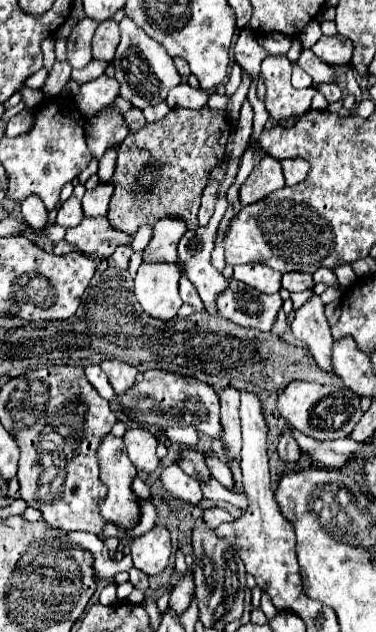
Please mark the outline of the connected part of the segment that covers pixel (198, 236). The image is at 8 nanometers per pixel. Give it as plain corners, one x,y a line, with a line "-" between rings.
220,185
220,193
218,193
218,199
216,199
216,211
214,211
210,223
208,223
206,227
198,227
196,231
188,231
188,233
180,239
180,245
178,245
178,257
180,257
180,261
182,261
184,267
186,267
186,277
194,283
194,287
196,287
196,291
198,291
202,303
204,303
204,309
206,309
206,313
210,313
210,315
216,315
216,311
218,311
218,309
216,309
216,297
230,285
228,279
222,277
222,273
216,271
216,269
212,267
212,263
210,263
210,253
212,253
214,241
216,241
216,235
218,235
218,225
220,225
220,221
222,221
226,209
228,209
226,191
228,191
228,187
226,187
226,185

